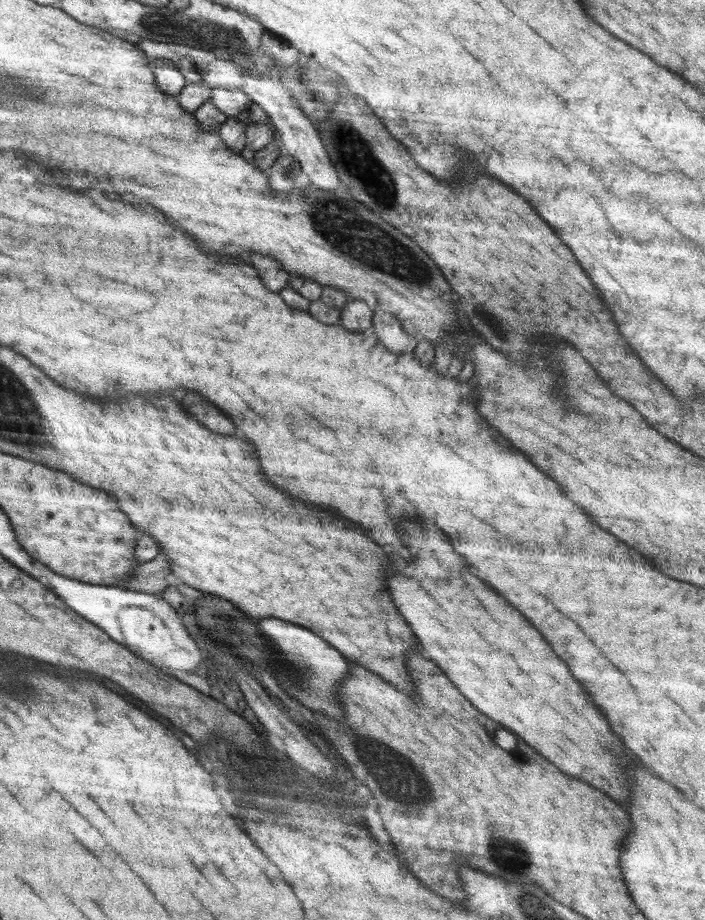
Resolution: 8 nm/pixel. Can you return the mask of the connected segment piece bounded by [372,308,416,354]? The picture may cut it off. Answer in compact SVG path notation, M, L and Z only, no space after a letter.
M376 308L372 324L374 324L374 334L378 336L378 340L388 350L392 350L392 354L412 354L412 350L416 348L416 340L404 334L400 322L396 322L396 318L390 316L388 312L382 312L380 308Z

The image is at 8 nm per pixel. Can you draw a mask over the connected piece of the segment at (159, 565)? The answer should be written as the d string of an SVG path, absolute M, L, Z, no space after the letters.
M162 553L156 558L143 564L139 564L132 573L132 577L126 577L121 586L124 589L144 592L146 594L162 594L162 590L168 587L166 576L170 574L170 562Z

